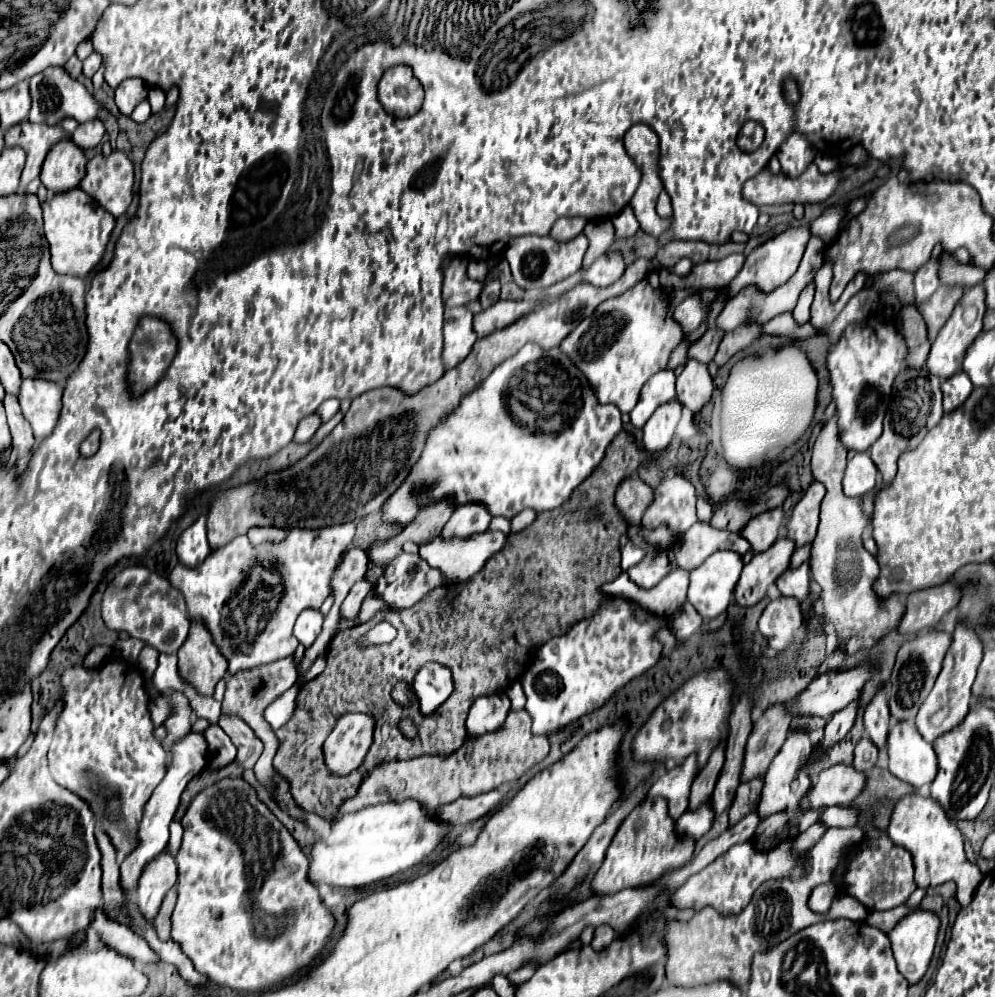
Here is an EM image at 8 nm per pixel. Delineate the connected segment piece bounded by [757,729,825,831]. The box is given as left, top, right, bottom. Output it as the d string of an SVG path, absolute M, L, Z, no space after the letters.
M805 729L791 731L791 735L787 737L787 743L781 747L781 751L773 759L773 763L769 765L767 775L765 775L765 787L763 787L763 793L761 793L761 801L757 805L757 811L759 811L759 815L763 815L763 819L777 813L777 811L791 809L793 811L793 821L797 821L795 825L799 827L799 831L805 831L809 827L807 821L805 821L805 815L817 815L817 821L819 821L819 815L823 815L825 807L819 807L819 811L801 809L801 799L807 797L807 791L811 791L811 777L803 769L811 751L813 751L811 733L805 731Z

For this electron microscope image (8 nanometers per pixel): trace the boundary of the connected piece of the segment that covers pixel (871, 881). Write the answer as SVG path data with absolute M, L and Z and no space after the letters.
M881 835L879 839L863 839L857 845L857 855L847 863L845 893L859 899L871 911L885 911L903 905L915 889L911 853L907 849L891 843L887 835Z

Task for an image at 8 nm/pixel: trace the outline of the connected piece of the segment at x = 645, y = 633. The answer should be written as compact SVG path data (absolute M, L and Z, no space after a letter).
M625 599L605 601L599 611L573 625L565 635L549 639L535 655L533 665L521 675L527 697L525 711L533 719L535 735L565 727L589 711L601 707L617 689L651 669L661 655L661 643L655 641L659 623L639 623Z

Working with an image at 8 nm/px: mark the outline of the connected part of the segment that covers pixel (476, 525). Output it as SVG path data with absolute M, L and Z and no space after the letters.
M463 503L463 507L457 507L453 517L443 527L443 535L447 535L447 539L451 539L451 535L473 535L485 531L489 521L491 513L483 505Z

